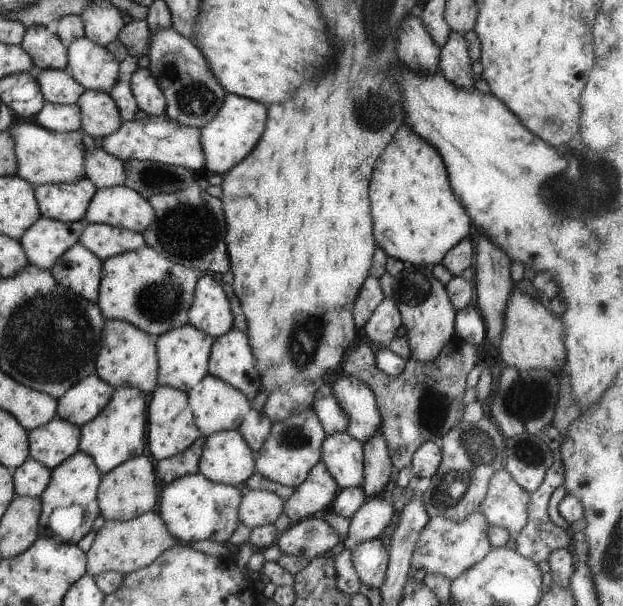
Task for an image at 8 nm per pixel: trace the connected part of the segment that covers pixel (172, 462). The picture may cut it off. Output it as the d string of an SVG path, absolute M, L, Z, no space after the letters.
M198 434L197 439L182 452L156 462L156 474L164 484L168 484L179 476L198 472L198 461L204 439Z

